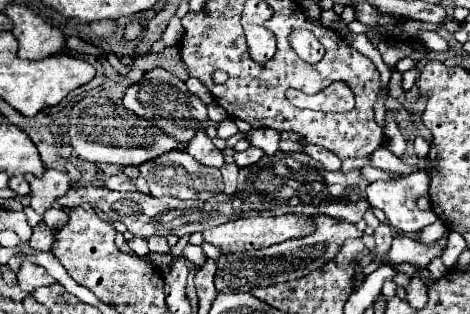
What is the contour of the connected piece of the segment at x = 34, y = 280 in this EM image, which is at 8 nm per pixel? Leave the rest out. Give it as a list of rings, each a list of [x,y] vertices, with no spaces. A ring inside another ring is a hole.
[[[22,261],[16,277],[18,277],[18,287],[22,291],[26,291],[26,293],[34,291],[34,287],[42,287],[42,285],[54,283],[54,279],[46,273],[46,269],[36,265],[36,263],[32,263],[32,261]]]

